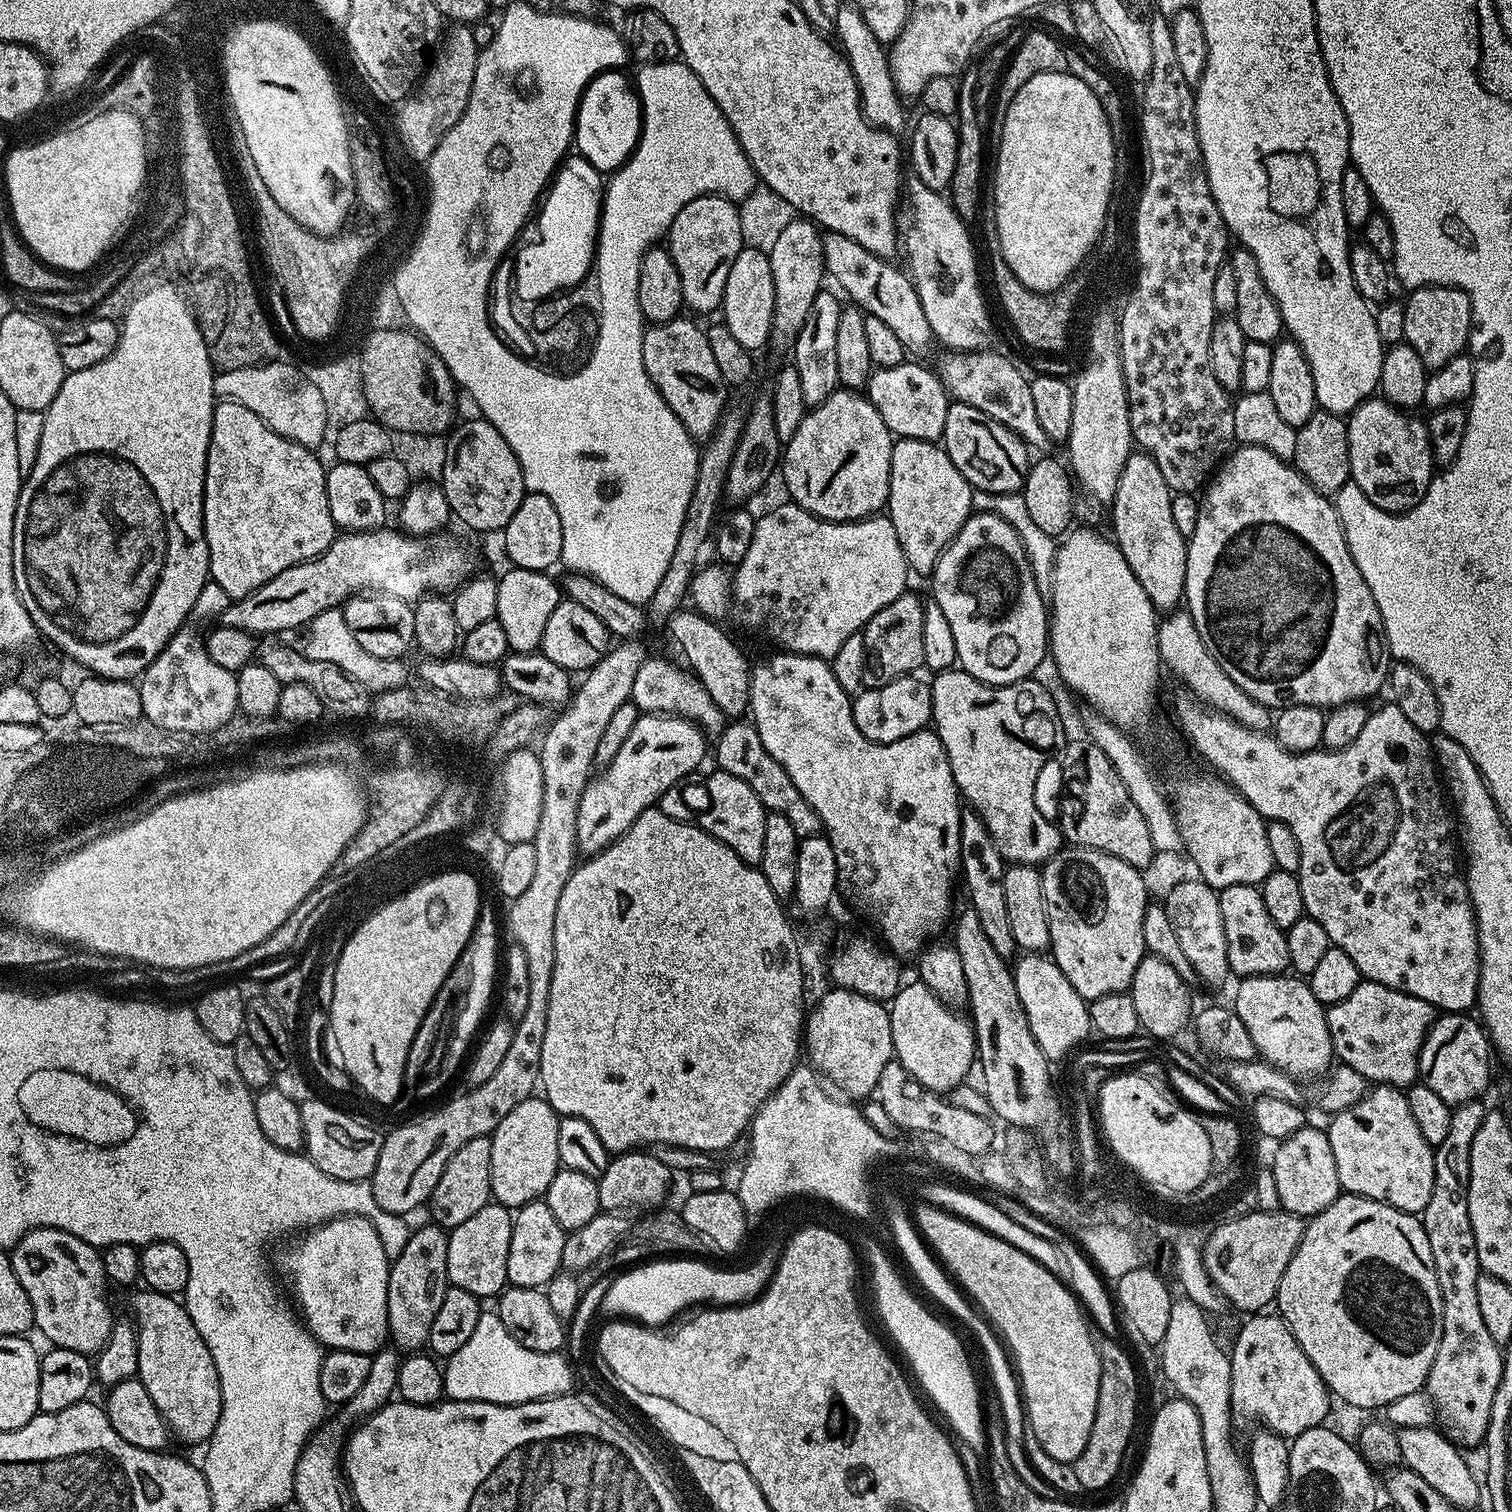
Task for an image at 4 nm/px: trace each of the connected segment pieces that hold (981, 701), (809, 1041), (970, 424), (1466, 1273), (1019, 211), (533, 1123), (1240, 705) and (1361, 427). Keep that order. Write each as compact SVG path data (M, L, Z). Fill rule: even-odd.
M953 666L946 672L935 673L931 677L932 718L931 727L938 734L954 774L954 782L967 807L982 818L986 830L994 838L998 850L1009 865L1043 865L1062 847L1062 833L1055 823L1052 824L1040 813L1036 805L1036 783L1040 771L1048 764L1048 759L1063 749L1064 728L1060 725L1060 712L1056 700L1036 681L1036 678L1019 680L1017 684L993 686L983 684L959 667Z
M833 987L828 991L811 1010L805 1019L804 1046L806 1054L810 1056L811 1065L827 1080L844 1090L854 1100L867 1099L875 1093L880 1072L886 1063L894 1056L893 1034L890 1026L891 1013L881 1002L868 999L854 991L845 988Z
M949 403L942 447L950 462L958 466L962 478L966 478L977 493L1020 492L1023 489L1030 463L1028 445L1005 424L982 414L982 410L969 404Z
M1472 1100L1468 1104L1457 1104L1453 1107L1450 1134L1446 1134L1446 1139L1434 1149L1434 1194L1430 1194L1430 1202L1426 1202L1422 1213L1426 1238L1430 1238L1430 1254L1434 1254L1434 1274L1438 1274L1438 1286L1442 1294L1442 1342L1438 1342L1438 1354L1434 1354L1434 1362L1430 1366L1426 1395L1434 1409L1435 1419L1436 1416L1440 1419L1439 1427L1453 1444L1465 1449L1485 1443L1490 1410L1494 1406L1494 1394L1498 1390L1504 1365L1501 1345L1496 1344L1494 1338L1490 1338L1482 1319L1481 1307L1478 1306L1478 1278L1482 1273L1478 1262L1478 1246L1474 1246L1474 1230L1470 1226L1468 1205L1470 1146L1474 1146L1474 1133L1484 1121L1486 1108L1482 1105L1480 1100Z
M1047 72L1046 74L1034 74L1018 94L1010 102L1008 108L1003 109L1004 121L1000 124L1000 145L996 148L996 185L992 188L991 203L996 208L997 234L1000 243L999 254L1005 259L1010 270L1014 272L1020 282L1032 291L1042 293L1055 292L1057 288L1072 278L1073 273L1081 266L1080 263L1088 256L1088 251L1097 247L1100 232L1103 230L1106 218L1107 204L1112 194L1115 170L1115 146L1112 141L1110 126L1094 90L1086 86L1078 77L1069 72Z
M543 1098L518 1102L492 1131L490 1146L490 1186L492 1200L515 1210L532 1200L547 1197L550 1182L562 1165L558 1158L558 1126L561 1117Z
M1176 610L1169 613L1168 618L1161 619L1157 625L1159 638L1159 654L1163 665L1168 667L1186 684L1189 692L1200 703L1224 712L1233 717L1239 724L1246 725L1252 731L1267 731L1272 724L1271 711L1263 704L1256 703L1244 690L1235 686L1221 666L1210 656L1198 634L1193 619L1186 610Z
M1383 398L1363 400L1346 423L1351 483L1357 484L1374 506L1387 512L1406 512L1415 506L1426 494L1434 475L1427 423Z

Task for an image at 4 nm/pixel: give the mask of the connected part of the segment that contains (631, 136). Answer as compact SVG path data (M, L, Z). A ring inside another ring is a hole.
M634 62L629 68L616 68L614 64L604 66L600 72L592 72L592 80L584 80L582 106L576 110L576 120L572 122L572 140L566 142L566 151L570 148L590 164L596 176L610 184L612 178L623 171L625 162L643 145L646 130L645 100L640 96L638 80L634 78Z

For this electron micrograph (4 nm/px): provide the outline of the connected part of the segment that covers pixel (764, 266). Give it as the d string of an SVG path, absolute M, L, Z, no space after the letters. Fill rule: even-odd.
M745 246L738 258L734 258L726 278L723 312L722 323L730 330L730 334L734 334L740 345L757 350L769 343L774 318L774 274L770 274L770 258L763 247Z

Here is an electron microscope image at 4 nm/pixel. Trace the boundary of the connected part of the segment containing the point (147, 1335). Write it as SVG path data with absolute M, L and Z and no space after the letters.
M139 1291L132 1296L138 1338L138 1378L146 1386L146 1394L154 1398L154 1406L158 1406L169 1433L184 1444L203 1445L214 1434L214 1426L218 1426L222 1414L222 1390L214 1358L210 1358L198 1326L194 1326L177 1297Z

